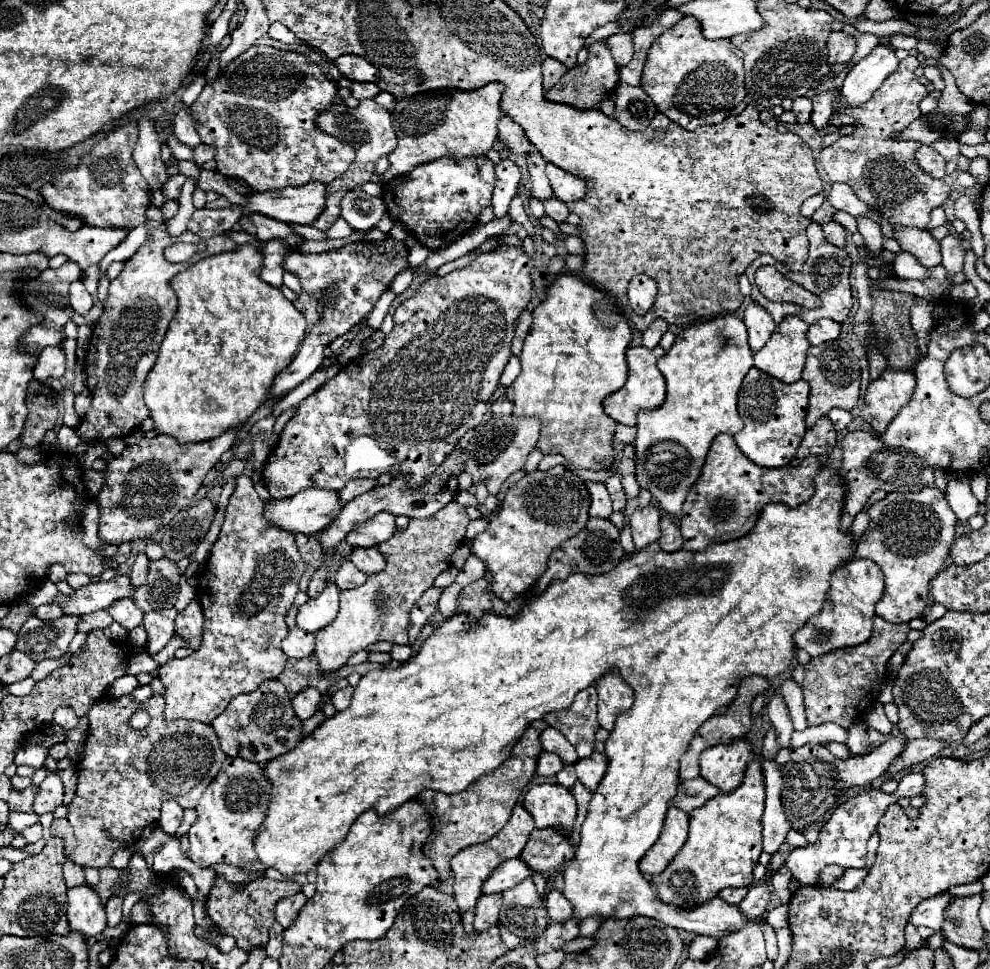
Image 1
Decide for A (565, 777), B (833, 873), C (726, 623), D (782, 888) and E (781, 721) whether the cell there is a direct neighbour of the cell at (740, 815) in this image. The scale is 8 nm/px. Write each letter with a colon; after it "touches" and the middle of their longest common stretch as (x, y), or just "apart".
A: apart
B: apart
C: touches (680, 908)
D: apart
E: apart

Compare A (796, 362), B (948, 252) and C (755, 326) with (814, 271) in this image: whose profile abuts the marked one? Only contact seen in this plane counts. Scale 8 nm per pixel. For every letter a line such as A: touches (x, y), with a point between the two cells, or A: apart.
A: touches (795, 316)
B: apart
C: touches (766, 309)

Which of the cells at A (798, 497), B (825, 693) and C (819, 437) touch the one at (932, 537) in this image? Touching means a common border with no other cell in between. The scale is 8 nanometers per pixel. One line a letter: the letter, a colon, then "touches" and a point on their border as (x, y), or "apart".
A: apart
B: touches (889, 621)
C: apart

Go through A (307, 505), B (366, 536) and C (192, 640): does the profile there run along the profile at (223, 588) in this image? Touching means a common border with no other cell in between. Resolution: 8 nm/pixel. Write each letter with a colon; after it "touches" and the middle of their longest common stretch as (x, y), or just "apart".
A: touches (272, 524)
B: apart
C: touches (202, 630)

